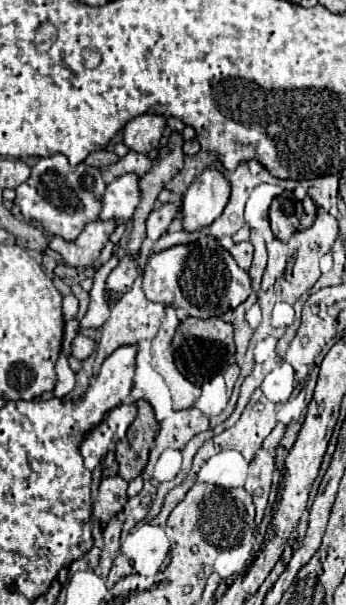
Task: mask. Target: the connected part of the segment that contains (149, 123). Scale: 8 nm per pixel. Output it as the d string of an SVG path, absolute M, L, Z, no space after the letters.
M138 115L122 129L124 145L136 153L148 153L158 147L164 125L166 121L160 115Z

